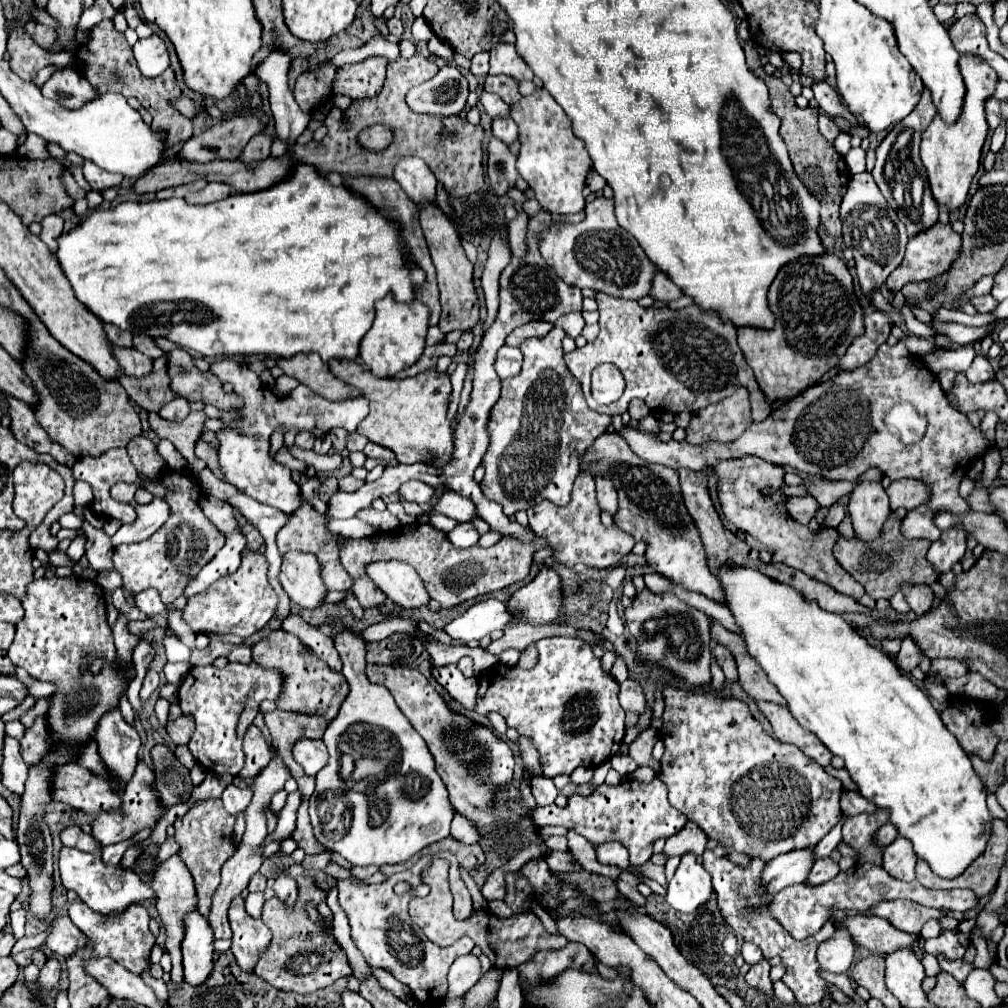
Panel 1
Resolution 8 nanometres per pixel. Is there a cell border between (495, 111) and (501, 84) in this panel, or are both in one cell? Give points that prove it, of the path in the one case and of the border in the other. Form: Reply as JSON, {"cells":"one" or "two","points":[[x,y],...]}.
{"cells":"two","points":[[482,91],[499,95],[501,97],[501,100],[503,100],[503,102],[506,102],[511,107]]}

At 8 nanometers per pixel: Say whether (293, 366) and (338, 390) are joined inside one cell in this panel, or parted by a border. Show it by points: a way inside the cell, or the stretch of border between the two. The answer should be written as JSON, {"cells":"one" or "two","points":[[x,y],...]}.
{"cells":"one","points":[[316,385]]}

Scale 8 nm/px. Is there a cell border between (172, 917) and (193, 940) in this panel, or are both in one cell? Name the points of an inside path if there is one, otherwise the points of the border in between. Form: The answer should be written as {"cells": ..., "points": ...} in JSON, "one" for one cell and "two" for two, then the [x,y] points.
{"cells":"two","points":[[184,981],[182,953],[180,953],[180,943],[183,941],[184,936],[183,918],[188,911],[196,909]]}

